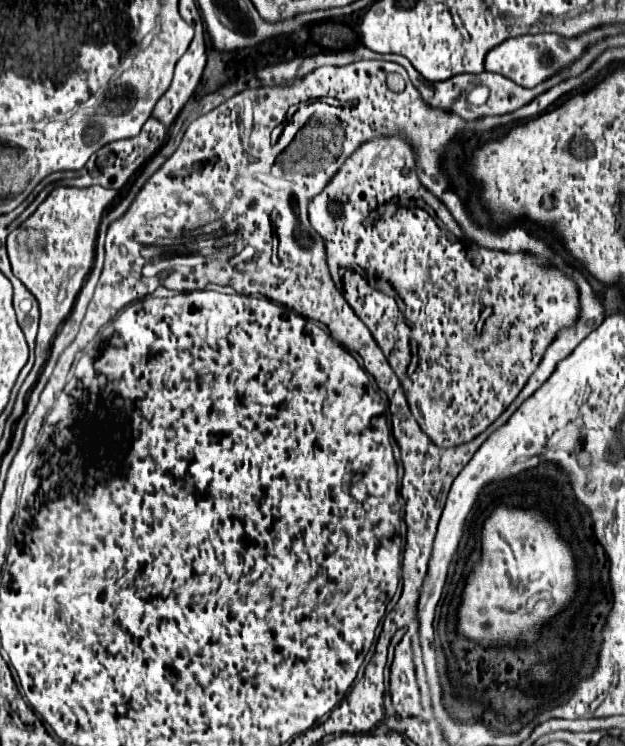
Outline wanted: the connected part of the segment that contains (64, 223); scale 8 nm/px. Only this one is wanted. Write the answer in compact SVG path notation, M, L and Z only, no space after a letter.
M101 186L89 188L55 188L45 202L7 238L7 252L11 260L13 274L25 284L25 288L35 296L41 310L37 348L35 348L35 366L25 384L19 390L15 406L25 406L27 394L33 388L45 360L49 358L49 346L57 334L63 320L69 316L73 302L83 286L83 280L93 268L97 228L103 212L117 196L115 190Z

